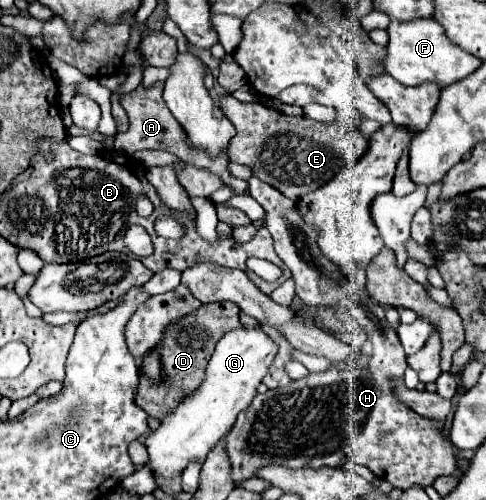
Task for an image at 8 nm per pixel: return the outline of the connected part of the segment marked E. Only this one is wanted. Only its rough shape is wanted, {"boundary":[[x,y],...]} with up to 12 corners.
{"boundary":[[234,96],[230,160],[290,200],[368,150],[356,122]]}

